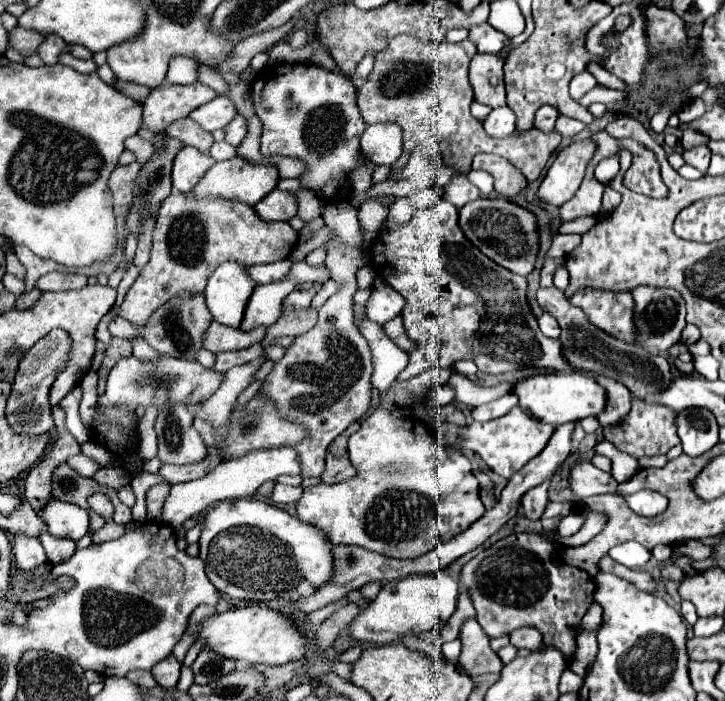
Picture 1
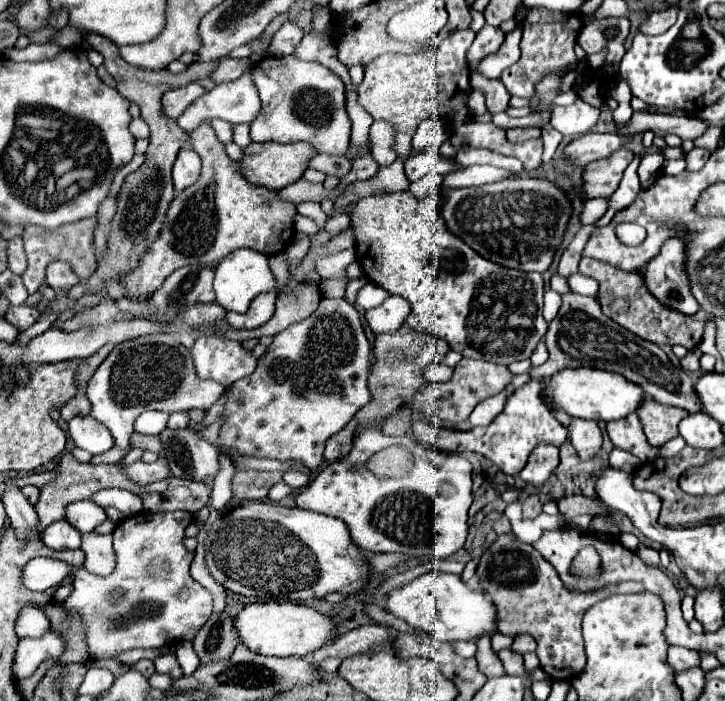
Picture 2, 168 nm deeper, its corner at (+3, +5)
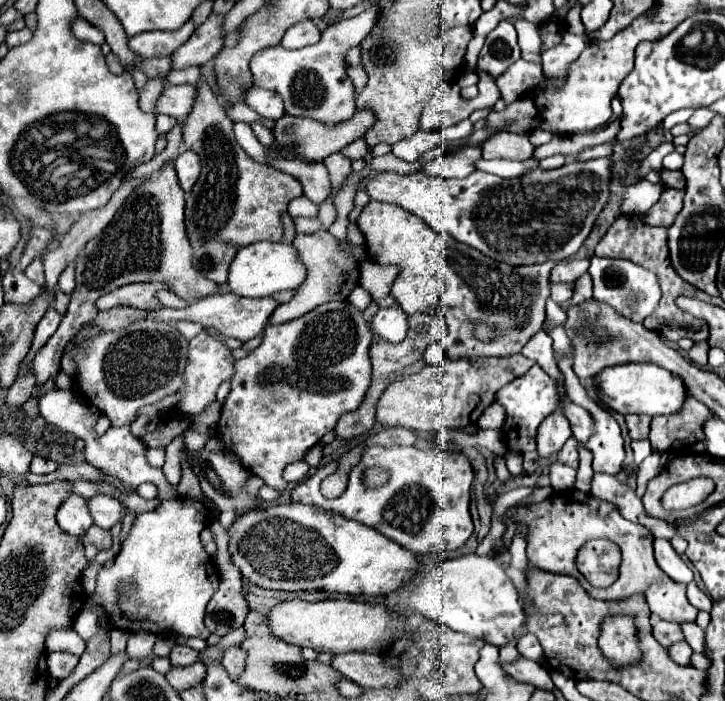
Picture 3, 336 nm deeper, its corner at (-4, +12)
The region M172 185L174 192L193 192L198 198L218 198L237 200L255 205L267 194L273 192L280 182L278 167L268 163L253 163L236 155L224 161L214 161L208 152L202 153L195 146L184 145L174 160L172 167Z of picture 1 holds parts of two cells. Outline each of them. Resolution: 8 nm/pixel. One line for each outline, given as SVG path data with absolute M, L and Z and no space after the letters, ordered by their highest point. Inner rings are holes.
M184 145L178 151L172 167L174 192L188 193L193 190L214 163L208 152L202 153L195 146Z
M236 155L224 161L215 161L196 187L191 190L198 198L218 198L237 200L255 205L267 194L273 192L280 182L278 167L268 163L253 163L251 160Z

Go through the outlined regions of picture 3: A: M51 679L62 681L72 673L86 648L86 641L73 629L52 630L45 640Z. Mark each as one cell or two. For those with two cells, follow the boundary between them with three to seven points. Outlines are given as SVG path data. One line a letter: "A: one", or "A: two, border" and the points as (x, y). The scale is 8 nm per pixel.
A: two, border (47, 653), (49, 651), (61, 650), (69, 651), (79, 656)

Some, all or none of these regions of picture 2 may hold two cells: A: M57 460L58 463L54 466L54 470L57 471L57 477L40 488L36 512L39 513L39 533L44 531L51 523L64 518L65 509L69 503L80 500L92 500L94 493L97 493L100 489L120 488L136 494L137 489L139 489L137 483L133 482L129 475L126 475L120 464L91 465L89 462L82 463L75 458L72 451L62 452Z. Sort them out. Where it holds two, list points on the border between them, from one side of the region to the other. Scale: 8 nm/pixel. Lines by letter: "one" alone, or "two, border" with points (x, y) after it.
A: one

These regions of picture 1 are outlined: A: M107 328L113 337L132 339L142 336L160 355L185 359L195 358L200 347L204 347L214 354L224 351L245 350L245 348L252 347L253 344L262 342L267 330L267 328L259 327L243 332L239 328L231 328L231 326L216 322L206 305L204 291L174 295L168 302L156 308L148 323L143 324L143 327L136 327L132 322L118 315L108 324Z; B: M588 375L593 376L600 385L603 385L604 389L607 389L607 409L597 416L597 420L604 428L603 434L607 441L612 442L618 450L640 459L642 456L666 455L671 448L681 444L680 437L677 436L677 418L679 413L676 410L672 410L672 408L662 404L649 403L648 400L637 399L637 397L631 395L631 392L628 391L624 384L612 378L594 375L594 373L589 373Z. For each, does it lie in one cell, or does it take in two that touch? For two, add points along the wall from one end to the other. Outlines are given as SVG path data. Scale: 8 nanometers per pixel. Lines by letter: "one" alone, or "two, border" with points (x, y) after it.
A: two, border (213, 319), (203, 331), (203, 346)
B: two, border (634, 396), (630, 401), (630, 410), (626, 417), (617, 426), (604, 429)

